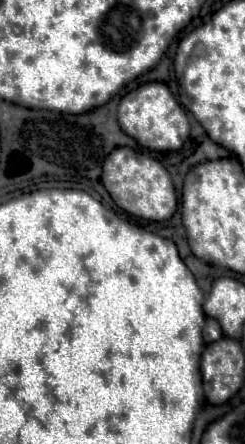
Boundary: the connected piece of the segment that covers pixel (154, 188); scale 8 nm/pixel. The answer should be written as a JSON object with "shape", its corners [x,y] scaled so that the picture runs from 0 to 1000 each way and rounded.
{"shape":[[[469,333],[420,369],[412,405],[453,446],[469,450],[469,459],[535,486],[657,500],[690,495],[722,473],[714,423],[673,374],[600,347],[551,342],[543,333]]]}

